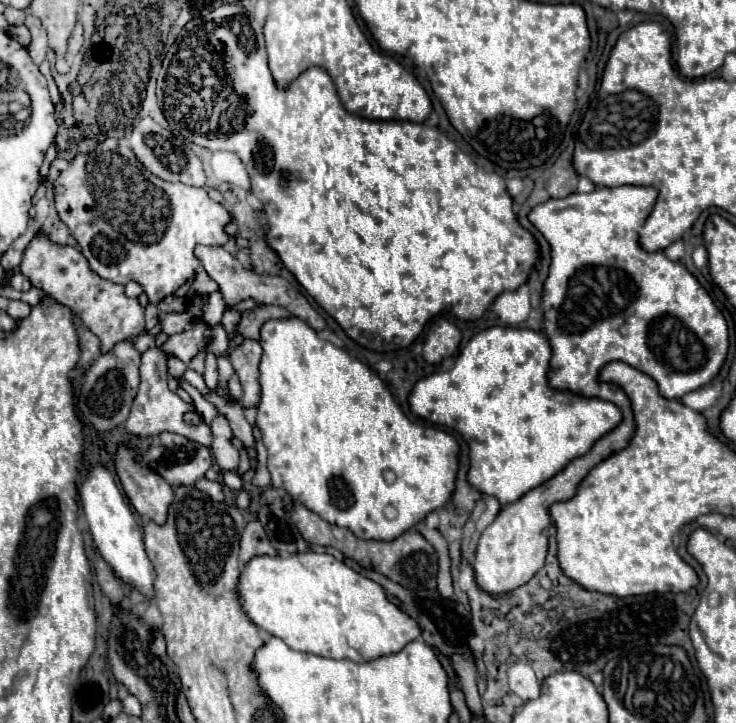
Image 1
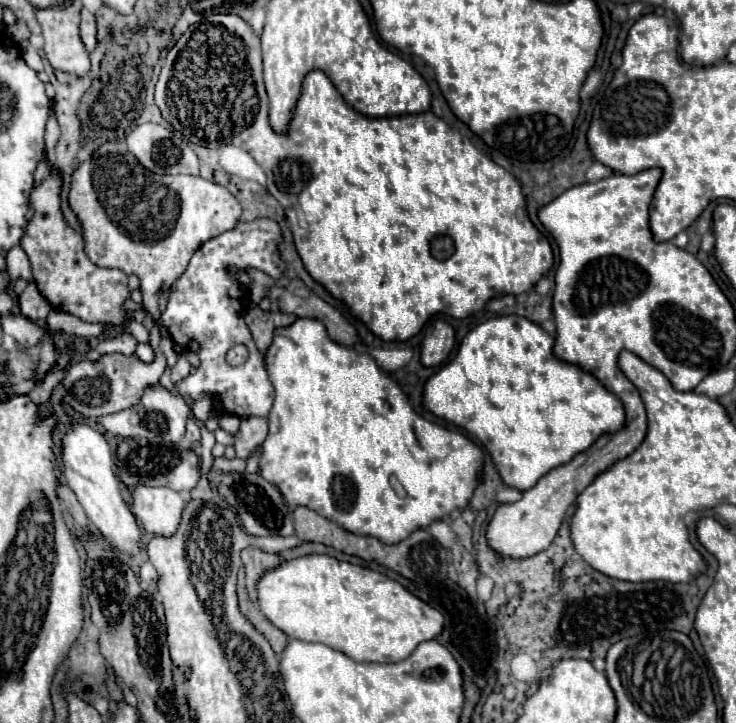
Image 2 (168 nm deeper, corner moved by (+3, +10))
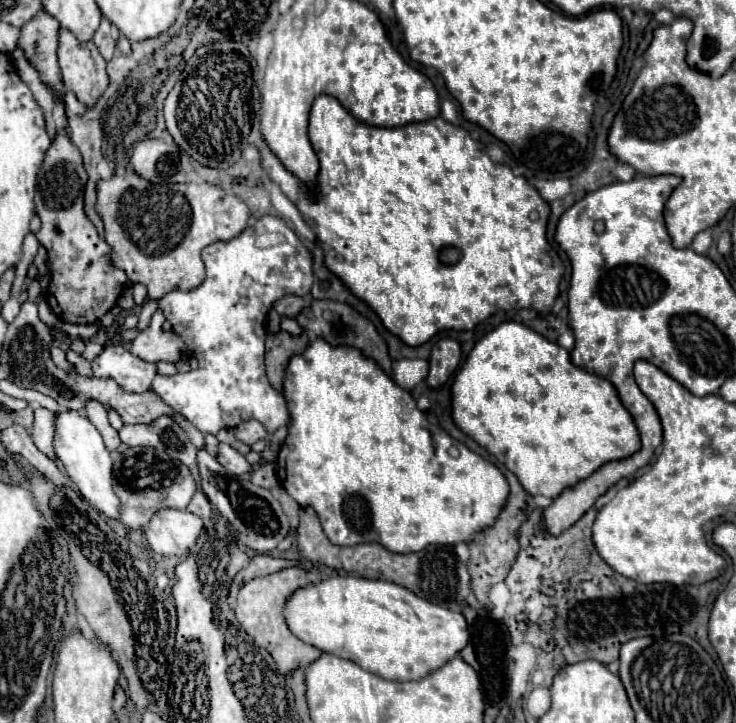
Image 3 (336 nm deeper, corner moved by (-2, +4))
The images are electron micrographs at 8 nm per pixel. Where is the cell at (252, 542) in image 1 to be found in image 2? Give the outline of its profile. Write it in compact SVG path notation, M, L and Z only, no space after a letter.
M246 548L242 552L242 564L246 566L246 588L252 602L256 602L256 582L260 576L264 576L268 570L274 570L282 564L282 560L276 554L266 554L258 548Z

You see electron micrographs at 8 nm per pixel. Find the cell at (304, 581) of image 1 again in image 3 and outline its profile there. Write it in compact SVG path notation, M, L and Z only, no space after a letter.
M351 574L331 576L317 584L307 584L303 588L297 588L283 606L283 618L289 630L299 640L319 648L321 652L329 652L339 658L351 660L359 664L363 670L373 672L385 680L399 680L399 682L419 680L427 676L433 668L439 668L441 664L445 664L445 660L457 656L459 650L465 646L465 640L469 640L467 622L463 614L431 604L419 598L417 594L413 594L411 590L397 586L393 582L367 580Z

